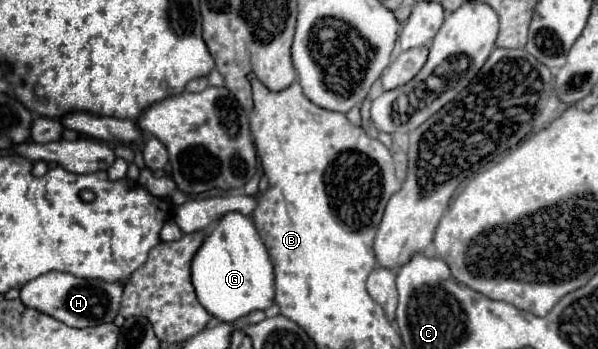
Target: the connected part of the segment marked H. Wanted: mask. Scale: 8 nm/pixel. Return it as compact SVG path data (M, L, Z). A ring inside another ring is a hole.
M50 271L50 273L44 273L44 275L28 281L20 289L20 299L28 307L48 313L50 317L54 317L70 327L82 329L82 327L114 321L114 317L118 313L122 289L124 289L122 283L106 283L100 279L80 279L70 273Z

